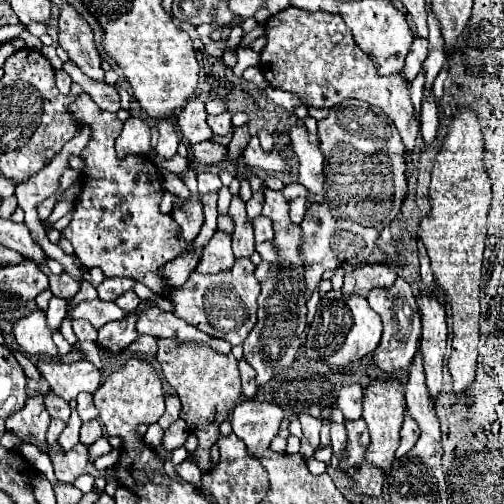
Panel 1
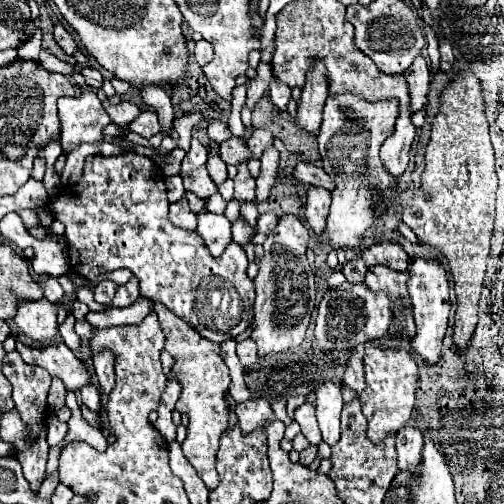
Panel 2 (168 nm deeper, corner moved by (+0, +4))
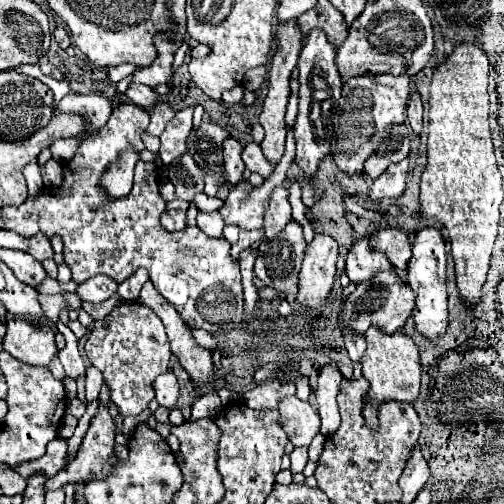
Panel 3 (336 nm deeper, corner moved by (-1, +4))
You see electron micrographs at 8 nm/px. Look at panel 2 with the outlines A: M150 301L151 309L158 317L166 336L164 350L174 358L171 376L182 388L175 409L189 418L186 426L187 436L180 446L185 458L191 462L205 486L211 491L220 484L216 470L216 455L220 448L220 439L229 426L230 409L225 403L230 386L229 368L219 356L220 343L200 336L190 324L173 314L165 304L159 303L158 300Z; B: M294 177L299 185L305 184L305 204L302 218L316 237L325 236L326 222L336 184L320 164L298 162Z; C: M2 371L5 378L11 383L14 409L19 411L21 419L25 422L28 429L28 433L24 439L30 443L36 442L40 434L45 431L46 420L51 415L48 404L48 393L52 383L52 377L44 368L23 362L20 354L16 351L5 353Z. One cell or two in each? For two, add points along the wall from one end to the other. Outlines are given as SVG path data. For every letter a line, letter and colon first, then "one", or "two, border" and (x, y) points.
A: one
B: two, border (305, 188), (310, 185), (316, 185), (324, 187), (330, 193)
C: one

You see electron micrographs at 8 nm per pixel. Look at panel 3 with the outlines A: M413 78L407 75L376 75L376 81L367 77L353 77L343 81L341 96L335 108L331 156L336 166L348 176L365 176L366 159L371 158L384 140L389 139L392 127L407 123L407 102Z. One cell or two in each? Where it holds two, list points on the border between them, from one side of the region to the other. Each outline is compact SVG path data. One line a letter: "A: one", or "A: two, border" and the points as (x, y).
A: one

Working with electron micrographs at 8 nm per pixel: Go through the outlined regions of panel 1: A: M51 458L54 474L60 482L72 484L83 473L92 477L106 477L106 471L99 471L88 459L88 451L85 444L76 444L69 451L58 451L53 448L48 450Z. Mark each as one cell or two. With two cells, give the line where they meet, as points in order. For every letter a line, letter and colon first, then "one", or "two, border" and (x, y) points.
A: one

